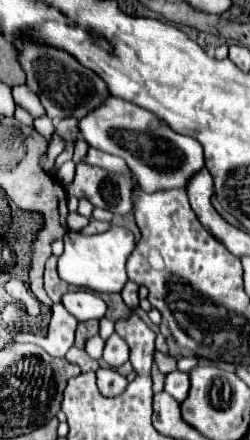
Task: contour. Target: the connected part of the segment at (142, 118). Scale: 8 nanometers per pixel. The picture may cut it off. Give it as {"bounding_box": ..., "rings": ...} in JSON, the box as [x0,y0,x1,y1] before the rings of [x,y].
{"bounding_box":[78,95,204,193],"rings":[[[108,95],[100,107],[80,119],[78,129],[90,147],[120,155],[136,175],[140,187],[150,193],[158,189],[182,189],[184,183],[204,167],[202,147],[196,139],[172,131],[168,123],[152,115],[152,111],[114,95]]]}

